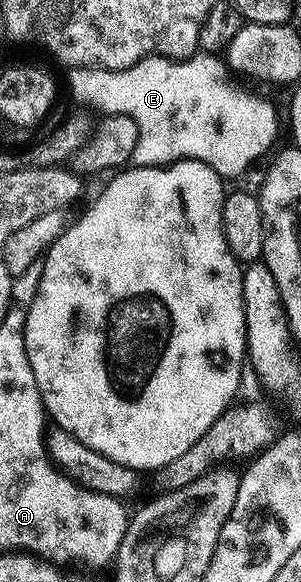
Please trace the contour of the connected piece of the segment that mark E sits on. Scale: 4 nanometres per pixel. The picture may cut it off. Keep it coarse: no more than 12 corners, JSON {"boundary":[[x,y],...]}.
{"boundary":[[225,60],[74,67],[80,104],[134,120],[138,167],[229,179],[278,137]]}

